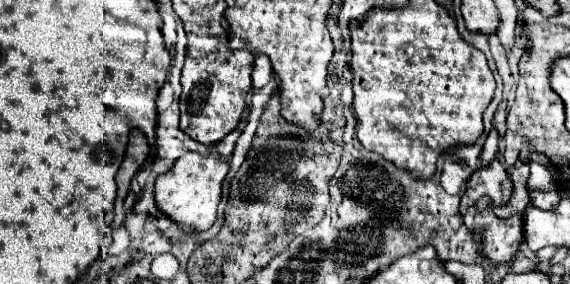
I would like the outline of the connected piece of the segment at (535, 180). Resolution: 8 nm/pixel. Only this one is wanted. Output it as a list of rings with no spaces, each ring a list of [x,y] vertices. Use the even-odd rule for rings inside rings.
[[[530,163],[530,179],[528,179],[528,187],[530,189],[542,189],[542,191],[550,191],[554,189],[554,181],[552,181],[552,175],[550,171],[540,165],[540,163]]]

